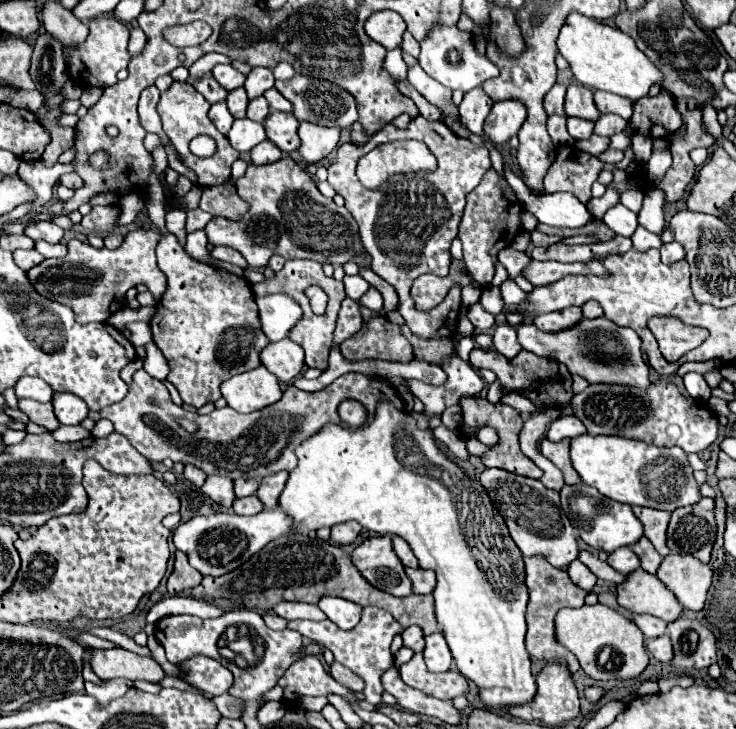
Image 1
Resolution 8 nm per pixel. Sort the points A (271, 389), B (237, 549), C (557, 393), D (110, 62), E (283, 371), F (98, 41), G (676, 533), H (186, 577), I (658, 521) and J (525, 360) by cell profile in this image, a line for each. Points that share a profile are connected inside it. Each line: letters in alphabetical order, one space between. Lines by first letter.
A
B
C J
D F
E
G
H
I

